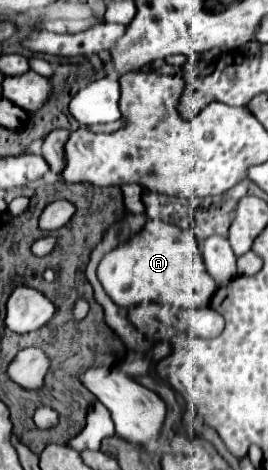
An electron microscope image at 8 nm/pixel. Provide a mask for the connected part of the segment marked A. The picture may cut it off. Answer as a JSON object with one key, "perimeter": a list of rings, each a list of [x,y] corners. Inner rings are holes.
{"perimeter":[[[148,221],[138,235],[110,251],[98,265],[98,279],[110,299],[124,309],[142,303],[190,309],[210,303],[216,291],[216,283],[204,267],[194,233],[162,221]]]}

